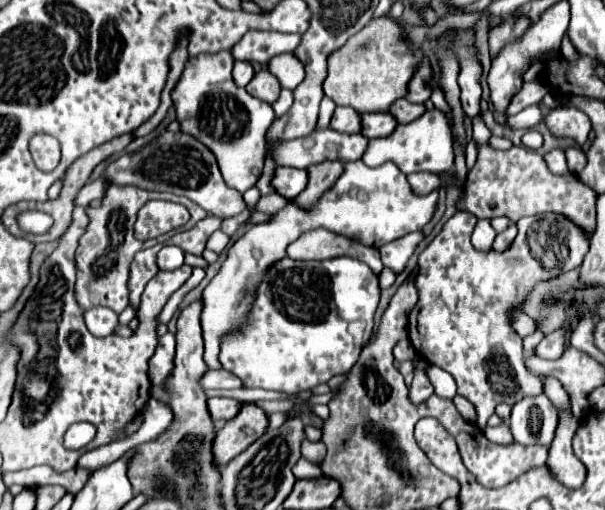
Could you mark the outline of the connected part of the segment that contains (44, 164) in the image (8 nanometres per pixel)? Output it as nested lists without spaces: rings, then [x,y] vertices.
[[[38,133],[30,139],[30,153],[38,169],[52,171],[60,161],[60,145],[54,137]]]

